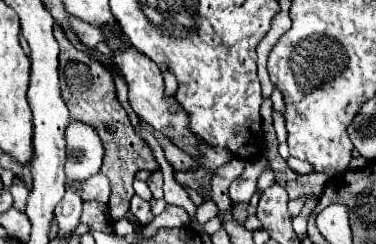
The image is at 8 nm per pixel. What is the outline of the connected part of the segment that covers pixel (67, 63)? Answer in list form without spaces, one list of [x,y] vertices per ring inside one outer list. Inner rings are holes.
[[[59,25],[53,27],[53,35],[55,35],[55,39],[59,43],[59,49],[61,49],[61,53],[59,53],[61,97],[63,97],[65,105],[67,105],[71,117],[75,117],[77,121],[87,121],[89,125],[95,125],[95,129],[99,129],[99,135],[103,137],[103,145],[105,145],[101,173],[105,173],[109,177],[109,181],[111,181],[109,215],[111,215],[113,221],[123,219],[129,213],[129,201],[135,195],[133,181],[135,181],[137,171],[141,171],[141,169],[155,171],[157,169],[155,157],[153,157],[151,149],[147,147],[147,143],[135,133],[125,109],[117,101],[115,81],[111,77],[111,73],[101,63],[93,61],[89,55],[75,49],[63,37],[63,31],[59,29]]]

